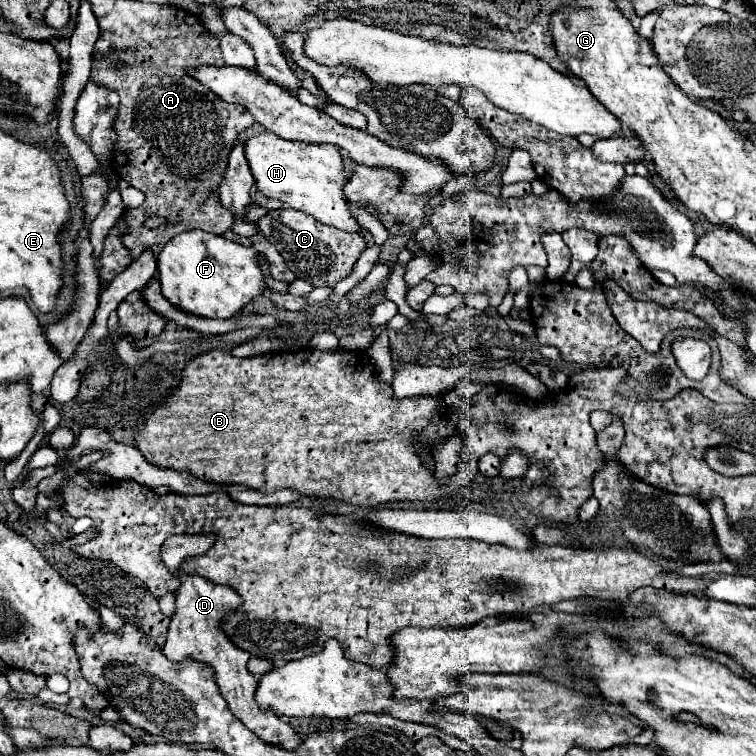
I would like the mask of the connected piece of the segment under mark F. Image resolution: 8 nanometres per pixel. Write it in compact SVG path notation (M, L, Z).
M189 230L171 238L159 252L157 272L161 292L173 306L209 318L233 316L243 304L261 296L268 288L257 264L255 248L203 230Z

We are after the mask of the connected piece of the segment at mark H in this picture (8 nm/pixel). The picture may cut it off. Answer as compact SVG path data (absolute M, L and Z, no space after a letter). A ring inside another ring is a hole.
M267 130L245 140L245 156L255 178L255 186L263 196L277 198L285 206L317 218L321 224L359 232L359 224L349 212L343 194L347 178L343 176L343 160L335 146L285 140Z

